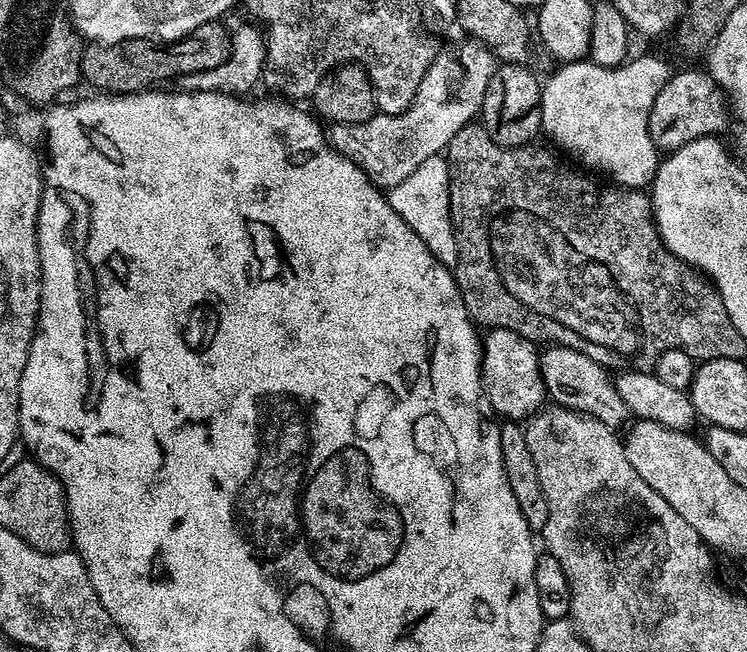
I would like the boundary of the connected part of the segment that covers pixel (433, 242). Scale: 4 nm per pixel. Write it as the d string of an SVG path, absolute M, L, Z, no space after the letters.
M443 155L431 156L410 174L410 178L402 178L398 186L387 189L388 205L397 212L410 226L418 238L430 251L436 255L436 259L449 266L456 263L456 239L452 229L452 215L450 214L450 198L448 197L448 162Z

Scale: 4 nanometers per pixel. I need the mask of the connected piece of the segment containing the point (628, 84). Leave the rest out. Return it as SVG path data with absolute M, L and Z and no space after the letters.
M640 56L637 60L629 59L619 67L603 68L583 59L561 63L557 68L560 69L548 81L543 81L540 90L540 127L543 135L548 135L557 149L566 144L566 154L576 159L577 165L585 164L593 168L588 169L593 173L601 172L609 176L604 178L613 185L637 190L651 185L652 175L658 170L658 149L650 138L648 118L650 106L654 106L654 98L658 98L658 90L662 90L668 81L670 67L667 62L656 56Z

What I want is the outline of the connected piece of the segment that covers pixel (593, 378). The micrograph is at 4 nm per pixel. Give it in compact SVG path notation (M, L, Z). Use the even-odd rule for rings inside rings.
M548 346L539 353L540 377L544 379L546 396L553 404L562 408L569 408L575 412L584 412L587 416L598 418L607 428L619 429L619 424L626 417L626 409L613 379L600 364L599 359L586 358L578 350Z

